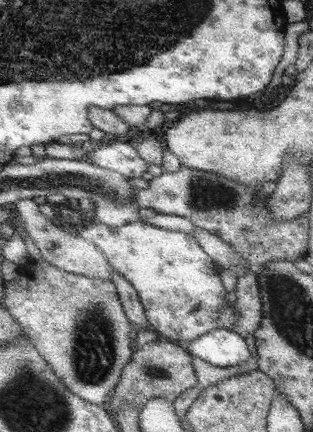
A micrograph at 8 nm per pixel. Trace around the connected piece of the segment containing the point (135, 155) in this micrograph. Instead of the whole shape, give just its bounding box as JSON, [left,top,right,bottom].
[88,138,149,179]

